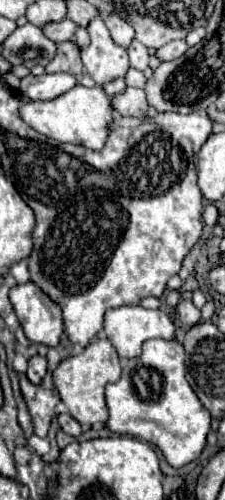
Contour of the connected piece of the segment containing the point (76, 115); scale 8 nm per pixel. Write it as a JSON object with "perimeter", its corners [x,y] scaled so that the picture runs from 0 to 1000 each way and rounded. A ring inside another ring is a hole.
{"perimeter":[[[333,170],[298,186],[227,198],[227,202],[120,202],[84,214],[84,230],[102,242],[147,254],[156,262],[262,282],[262,286],[324,286],[369,290],[396,298],[458,298],[467,278],[484,270],[484,246],[502,242],[502,214],[493,198],[467,190],[467,182],[431,170],[413,178],[387,178],[369,170]]]}

